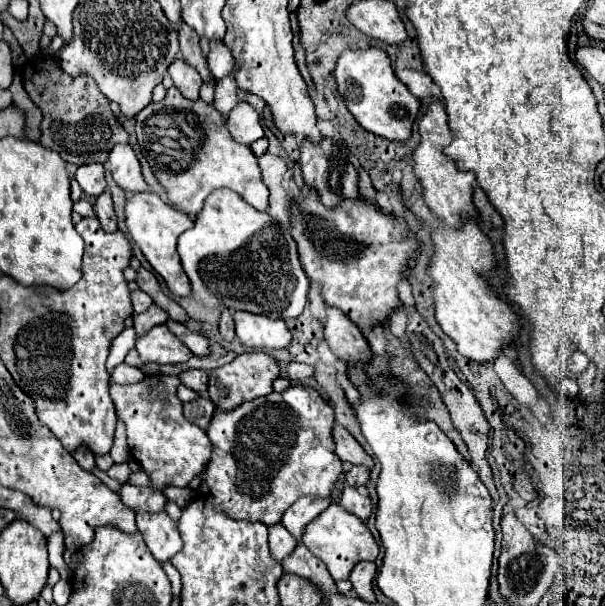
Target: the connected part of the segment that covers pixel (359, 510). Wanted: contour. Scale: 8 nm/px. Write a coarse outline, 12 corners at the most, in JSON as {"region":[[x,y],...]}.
{"region":[[345,485],[341,505],[367,521],[371,499]]}

